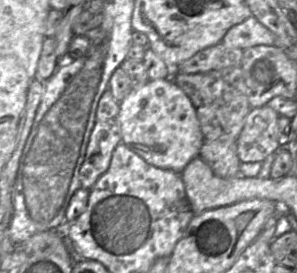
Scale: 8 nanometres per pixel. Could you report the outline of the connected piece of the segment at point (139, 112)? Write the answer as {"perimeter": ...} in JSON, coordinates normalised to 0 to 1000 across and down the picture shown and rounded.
{"perimeter":[[[572,286],[498,293],[478,315],[448,319],[401,385],[411,520],[495,597],[609,637],[630,601],[670,571],[690,509],[660,403]]]}

